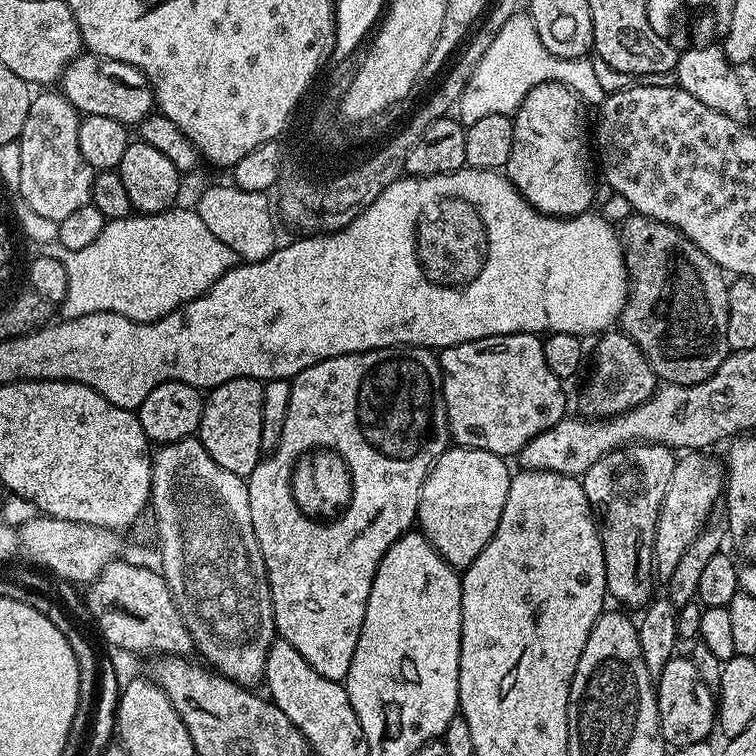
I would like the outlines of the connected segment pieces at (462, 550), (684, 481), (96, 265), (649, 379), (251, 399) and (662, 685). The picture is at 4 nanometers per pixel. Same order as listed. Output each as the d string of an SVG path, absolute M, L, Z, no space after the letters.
M450 446L428 472L418 498L418 528L451 568L468 568L494 538L513 477L508 464L505 457L490 454L490 450Z
M684 454L677 459L674 474L670 474L670 482L666 486L666 494L662 498L662 506L658 514L658 526L654 538L652 563L657 577L667 578L674 572L674 566L686 552L705 524L709 523L712 507L717 507L722 496L722 470L708 457L708 454Z
M173 206L166 212L133 214L121 220L109 220L102 234L98 234L90 246L77 252L64 252L62 259L66 266L66 298L59 305L59 315L63 319L73 320L86 314L113 312L139 324L149 324L194 298L205 296L210 286L222 278L222 274L236 267L238 259L230 246L210 232L195 210L180 207Z
M609 330L596 342L596 349L593 352L591 349L590 352L590 360L593 360L592 373L584 388L584 400L592 411L589 413L596 418L607 418L617 412L627 412L650 399L657 390L658 377L631 338L623 330Z
M239 376L207 393L198 437L210 458L232 475L246 478L262 458L262 402L264 384Z
M677 654L666 662L662 674L655 681L656 705L660 715L660 734L665 745L673 749L687 748L691 743L709 739L716 724L716 701L713 689L702 682L694 662L687 655Z

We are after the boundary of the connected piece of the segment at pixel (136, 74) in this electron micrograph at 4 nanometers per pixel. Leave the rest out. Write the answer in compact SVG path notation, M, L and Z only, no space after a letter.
M81 54L77 56L65 68L63 76L58 81L58 88L62 95L75 106L77 112L84 116L114 118L114 122L136 126L139 125L140 121L148 119L154 111L152 87L148 85L148 80L145 76L134 66L130 66L126 62L111 60L105 56L97 56L95 54Z

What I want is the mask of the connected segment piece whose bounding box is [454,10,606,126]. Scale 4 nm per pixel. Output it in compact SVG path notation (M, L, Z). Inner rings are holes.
M524 10L516 12L510 18L510 22L506 22L506 26L502 26L498 30L498 34L494 34L494 43L486 49L486 54L482 54L482 62L478 62L478 66L474 66L474 74L470 74L470 82L466 82L466 90L462 90L460 101L455 106L455 115L465 126L486 118L486 114L512 116L526 98L529 90L534 86L549 82L566 84L585 105L599 106L604 101L606 93L602 89L601 83L597 81L597 75L594 74L591 64L592 61L588 58L563 60L550 54L550 50L546 50L546 46L542 46L542 38L538 38L538 30L534 26L532 17Z

